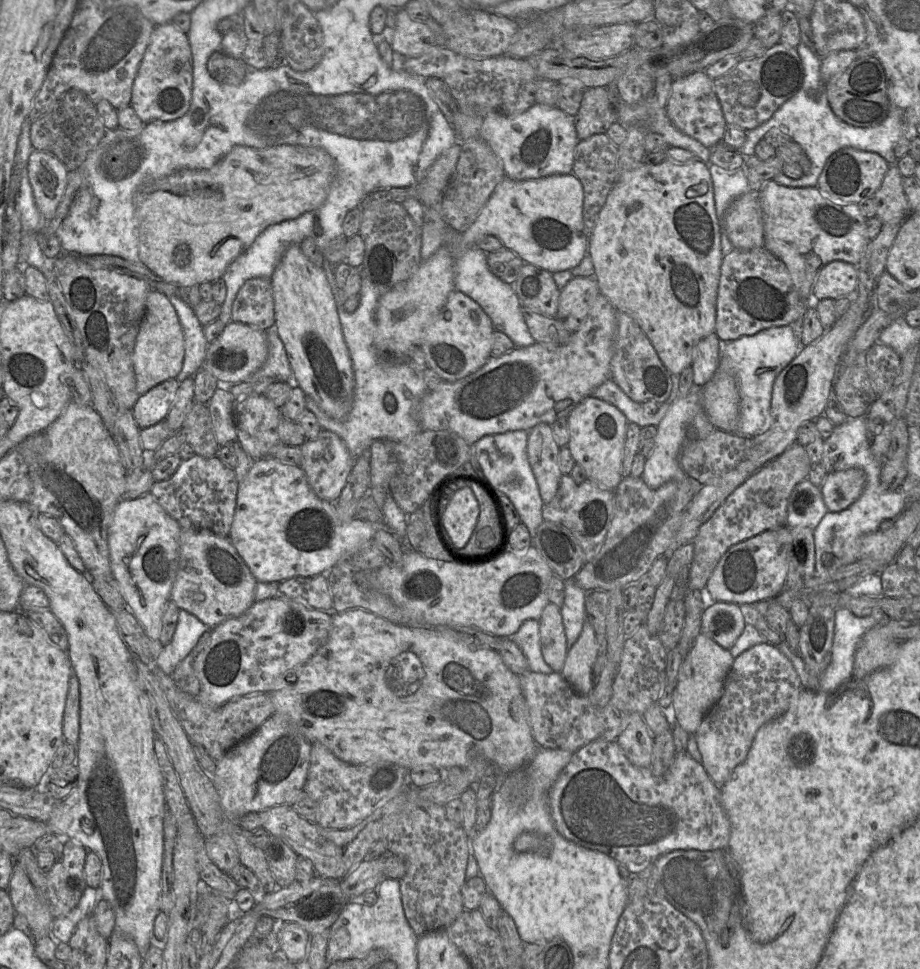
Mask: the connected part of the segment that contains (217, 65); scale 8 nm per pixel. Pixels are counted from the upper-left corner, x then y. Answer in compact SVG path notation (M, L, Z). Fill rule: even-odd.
M215 51L207 61L207 70L217 82L240 85L247 74L248 66L243 58L235 59L222 51Z

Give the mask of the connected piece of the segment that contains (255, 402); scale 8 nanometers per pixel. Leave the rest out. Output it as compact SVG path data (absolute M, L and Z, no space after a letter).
M249 395L235 402L237 441L255 461L268 457L270 449L281 443L277 428L282 419L280 408L265 395Z

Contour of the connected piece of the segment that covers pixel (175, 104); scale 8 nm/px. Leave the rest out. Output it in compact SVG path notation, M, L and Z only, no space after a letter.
M173 22L158 25L152 32L150 42L133 82L131 106L143 123L168 122L186 114L192 99L193 56L187 33L179 30Z

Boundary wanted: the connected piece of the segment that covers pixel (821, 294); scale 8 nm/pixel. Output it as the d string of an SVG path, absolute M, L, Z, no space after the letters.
M835 260L820 271L813 287L813 301L852 297L858 285L858 269L851 263Z

